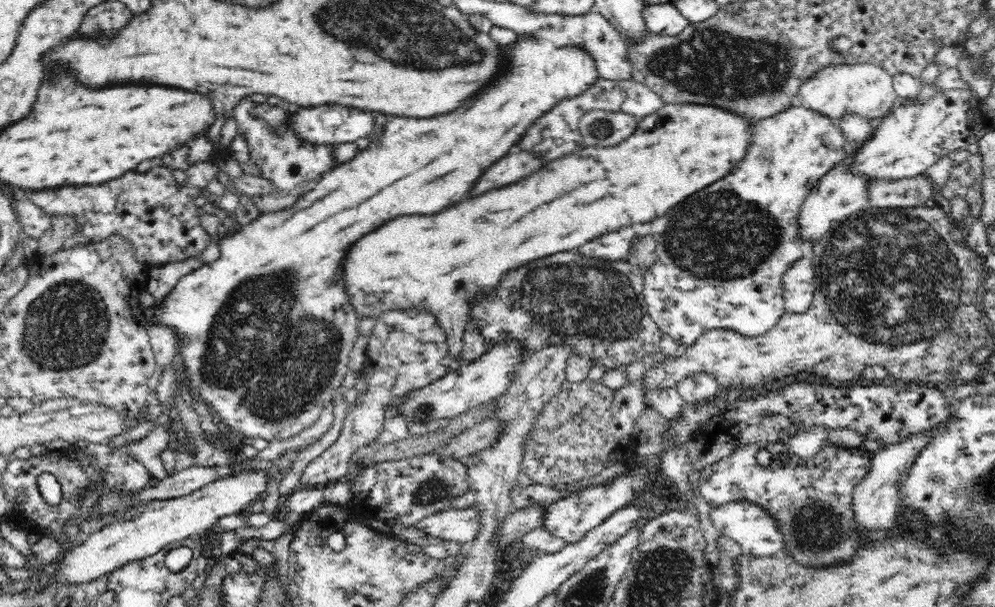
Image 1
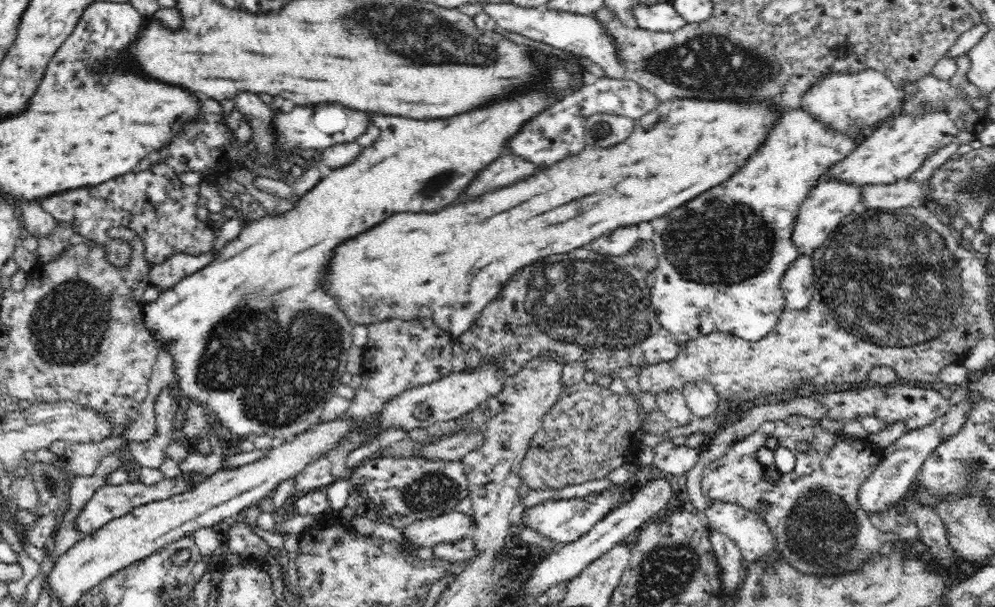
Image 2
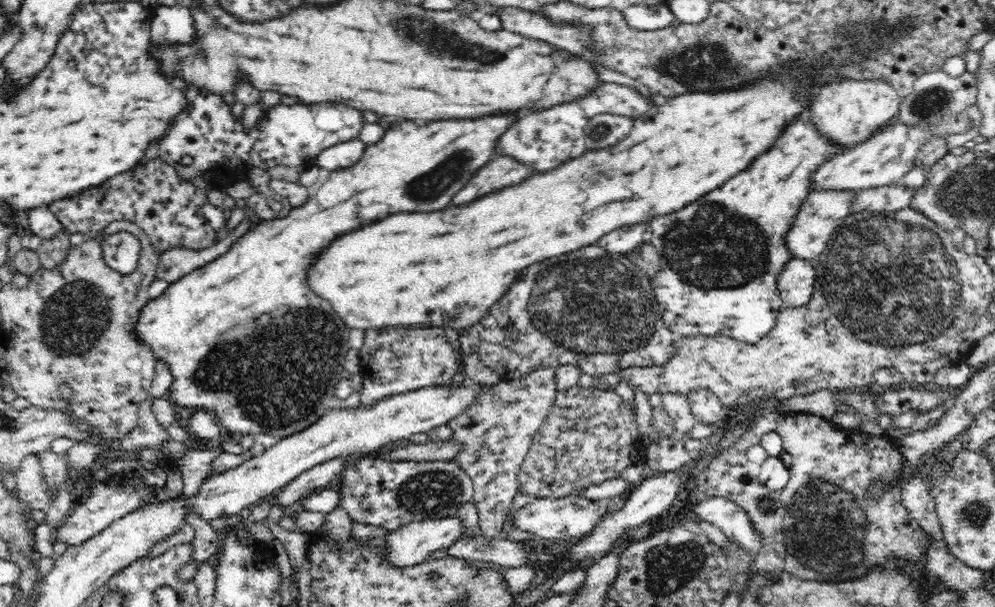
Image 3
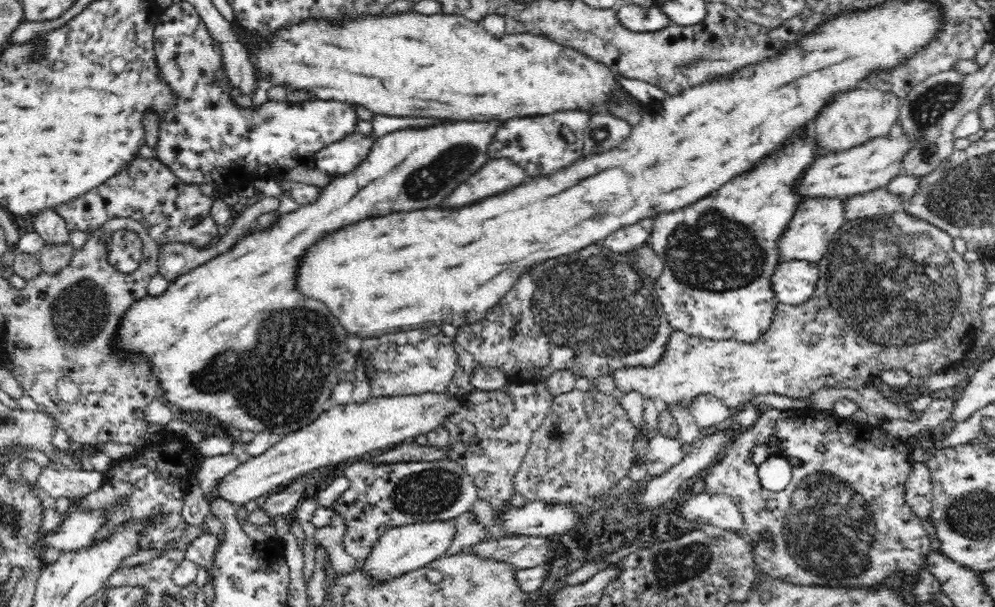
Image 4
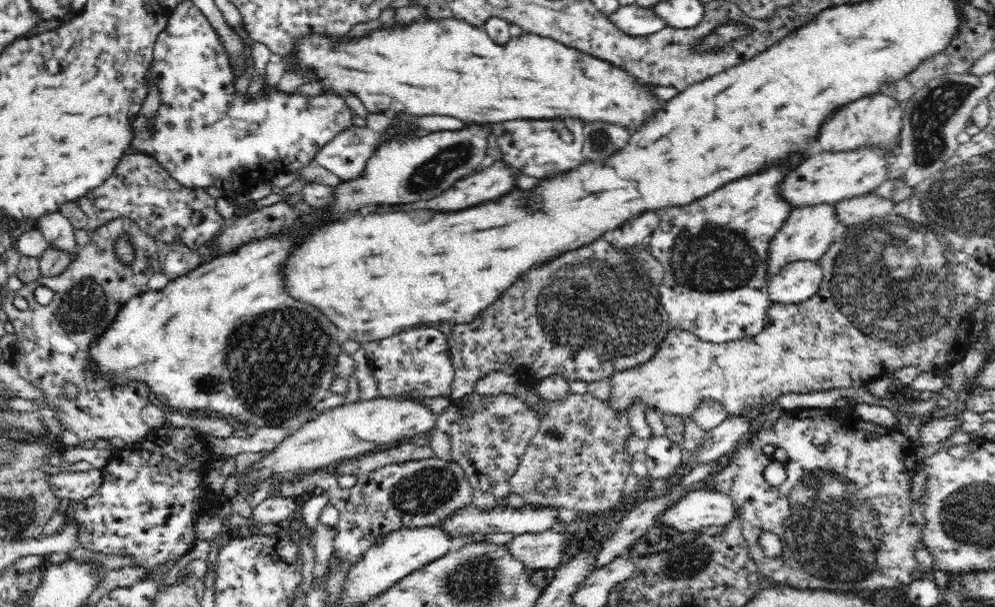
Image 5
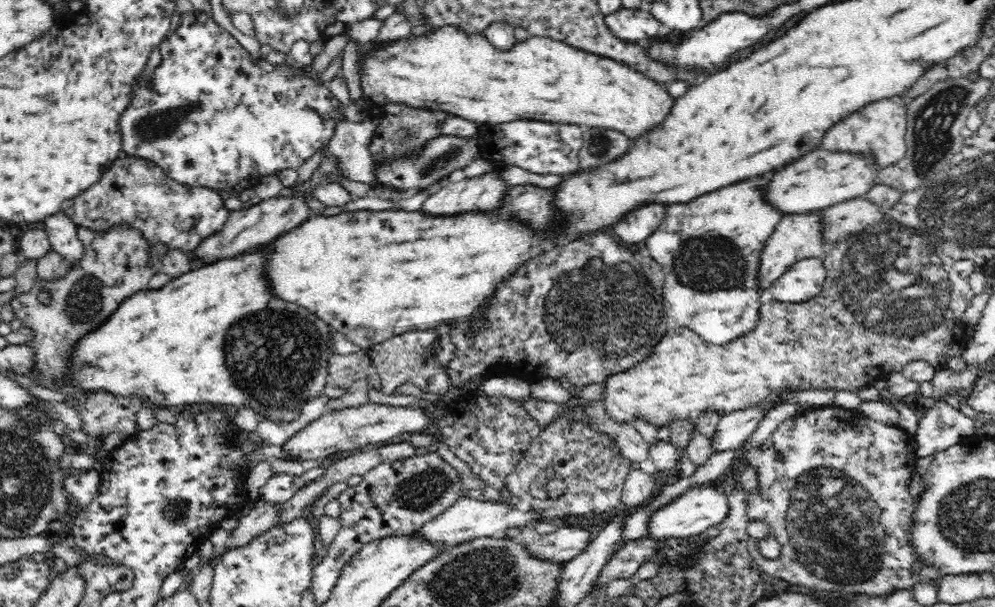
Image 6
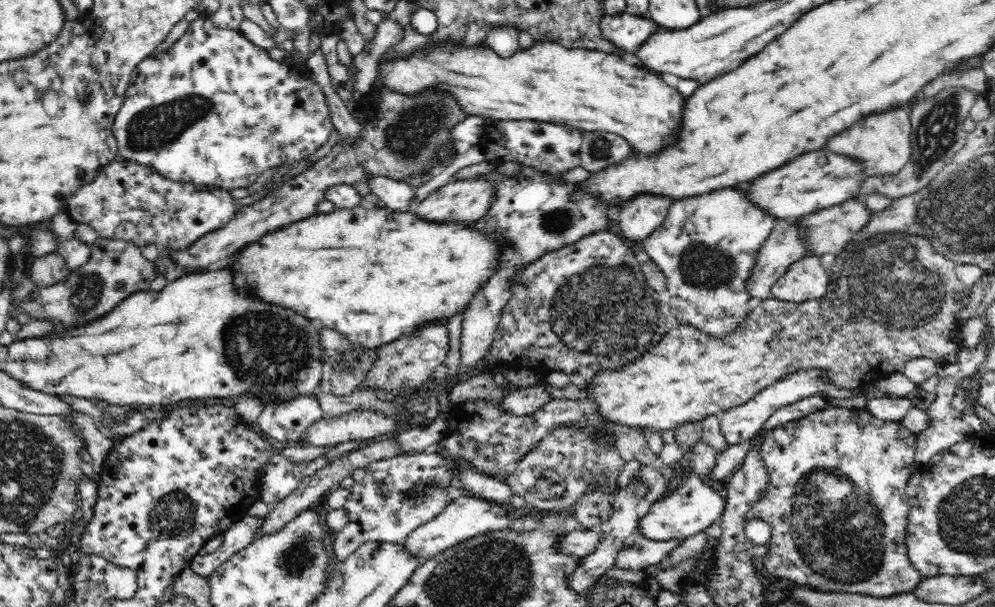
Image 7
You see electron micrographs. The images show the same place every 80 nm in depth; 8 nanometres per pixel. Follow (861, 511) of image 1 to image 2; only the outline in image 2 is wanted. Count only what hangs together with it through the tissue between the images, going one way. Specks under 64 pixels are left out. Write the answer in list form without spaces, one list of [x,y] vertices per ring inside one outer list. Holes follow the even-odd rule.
[[[970,392],[969,398],[965,398],[956,405],[952,405],[950,410],[944,416],[935,418],[929,425],[922,428],[911,430],[900,436],[893,444],[882,450],[882,458],[878,462],[878,466],[870,472],[868,478],[858,486],[856,498],[858,505],[862,511],[866,511],[868,515],[883,513],[890,510],[890,507],[901,504],[902,498],[909,491],[910,484],[914,480],[914,476],[918,474],[922,462],[926,460],[926,456],[938,447],[943,441],[950,439],[956,435],[962,428],[962,424],[966,422],[966,412],[970,408],[972,402],[976,402],[979,398],[979,392]]]

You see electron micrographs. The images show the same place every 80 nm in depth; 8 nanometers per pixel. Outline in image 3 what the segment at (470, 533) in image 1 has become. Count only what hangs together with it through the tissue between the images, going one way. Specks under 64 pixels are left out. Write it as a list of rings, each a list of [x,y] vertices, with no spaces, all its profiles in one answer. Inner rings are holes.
[[[458,514],[446,516],[446,518],[420,520],[405,524],[396,530],[389,531],[385,538],[385,558],[398,568],[420,564],[422,560],[428,560],[430,552],[448,548],[448,546],[452,546],[454,542],[460,540],[466,529],[467,527],[464,526]]]

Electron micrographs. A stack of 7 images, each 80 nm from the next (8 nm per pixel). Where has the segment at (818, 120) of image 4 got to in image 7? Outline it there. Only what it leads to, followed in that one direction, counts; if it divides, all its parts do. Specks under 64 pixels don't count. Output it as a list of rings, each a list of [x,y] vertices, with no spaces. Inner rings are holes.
[[[898,106],[886,112],[876,112],[846,128],[838,136],[832,136],[826,144],[828,150],[848,154],[862,162],[863,172],[870,177],[876,174],[896,174],[910,160],[911,122],[908,108]]]

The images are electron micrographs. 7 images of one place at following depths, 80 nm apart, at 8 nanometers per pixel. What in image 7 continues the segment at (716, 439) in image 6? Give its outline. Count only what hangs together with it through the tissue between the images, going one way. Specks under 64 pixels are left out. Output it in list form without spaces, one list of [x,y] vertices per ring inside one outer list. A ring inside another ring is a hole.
[[[820,370],[796,372],[794,375],[788,375],[785,379],[763,388],[762,392],[759,392],[748,402],[720,414],[719,423],[722,435],[726,440],[726,445],[732,446],[748,441],[761,430],[762,424],[764,424],[764,422],[770,418],[770,414],[776,412],[780,406],[798,402],[798,400],[804,397],[814,396],[814,394],[818,394],[818,392],[825,394],[825,396],[829,396],[830,399],[850,399],[853,397],[850,392],[845,391],[843,388],[830,385],[830,381],[826,383],[826,381],[824,381],[824,375],[821,374]]]

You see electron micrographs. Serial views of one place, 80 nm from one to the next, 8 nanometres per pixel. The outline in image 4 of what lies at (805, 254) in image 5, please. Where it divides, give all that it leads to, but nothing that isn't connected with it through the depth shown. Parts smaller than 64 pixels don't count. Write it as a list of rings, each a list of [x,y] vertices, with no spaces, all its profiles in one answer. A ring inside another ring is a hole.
[[[808,196],[798,206],[790,224],[779,240],[779,258],[781,262],[792,260],[805,260],[815,264],[826,254],[830,240],[836,238],[842,225],[846,224],[845,218],[846,198],[819,198],[819,196]]]

